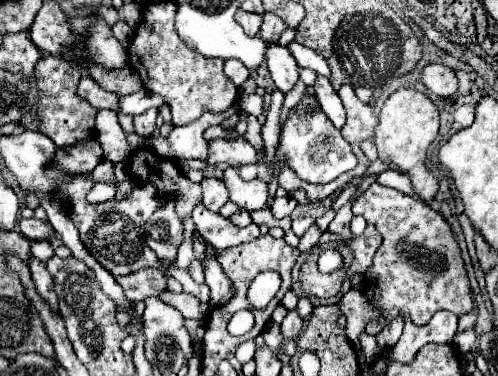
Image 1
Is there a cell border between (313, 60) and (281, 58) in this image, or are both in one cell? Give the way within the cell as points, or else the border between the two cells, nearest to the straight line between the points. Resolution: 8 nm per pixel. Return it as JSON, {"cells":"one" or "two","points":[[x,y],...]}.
{"cells":"two","points":[[288,47],[290,49],[290,52],[292,53],[292,56],[294,56],[294,58],[296,59],[296,62],[298,63],[299,67]]}

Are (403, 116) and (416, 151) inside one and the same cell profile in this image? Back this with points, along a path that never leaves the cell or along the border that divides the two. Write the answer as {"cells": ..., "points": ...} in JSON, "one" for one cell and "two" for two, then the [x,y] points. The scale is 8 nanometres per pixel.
{"cells":"one","points":[[415,132]]}

